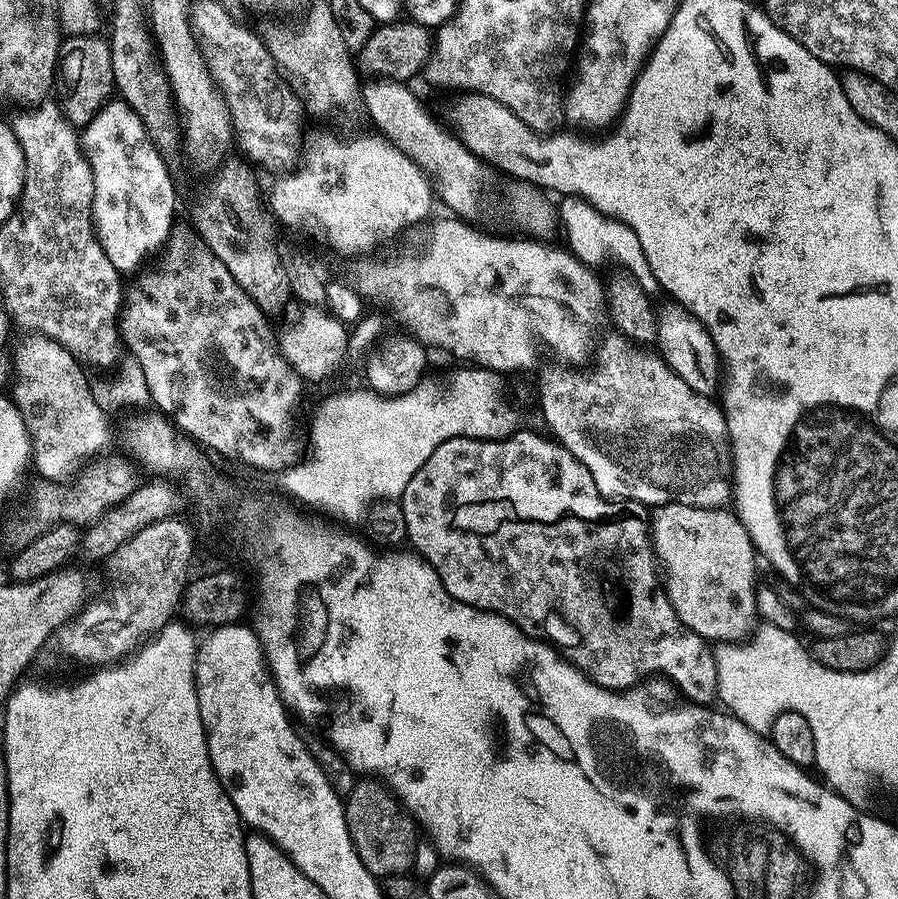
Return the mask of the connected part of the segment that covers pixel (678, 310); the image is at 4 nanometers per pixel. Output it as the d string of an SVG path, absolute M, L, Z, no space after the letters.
M679 306L671 307L662 308L656 321L658 355L670 366L670 370L674 370L674 374L678 374L678 378L682 378L686 386L690 386L690 390L703 396L715 397L722 388L720 351L714 346L710 334L694 317Z

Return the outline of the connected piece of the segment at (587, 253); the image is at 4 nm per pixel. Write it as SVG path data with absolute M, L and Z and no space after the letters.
M563 197L560 201L558 214L566 236L565 243L572 255L591 268L599 268L604 264L616 264L634 274L642 273L640 287L647 294L659 289L659 284L653 272L645 262L642 254L641 242L636 232L630 230L620 221L602 215L591 204L581 200L580 197Z

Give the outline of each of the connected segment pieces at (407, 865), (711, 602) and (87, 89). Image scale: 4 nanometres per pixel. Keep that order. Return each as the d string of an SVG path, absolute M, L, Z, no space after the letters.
M376 778L357 779L344 800L344 817L350 842L372 876L403 876L413 871L418 825L387 784Z
M672 501L659 505L652 514L650 527L653 548L664 571L666 591L679 620L705 640L713 643L739 643L745 641L758 622L756 615L756 560L758 556L752 539L739 517L733 512Z
M69 35L61 43L58 86L59 84L60 97L58 97L58 103L64 109L64 117L73 126L89 124L94 116L98 114L100 108L108 103L116 86L114 82L114 66L112 65L112 51L103 35Z

